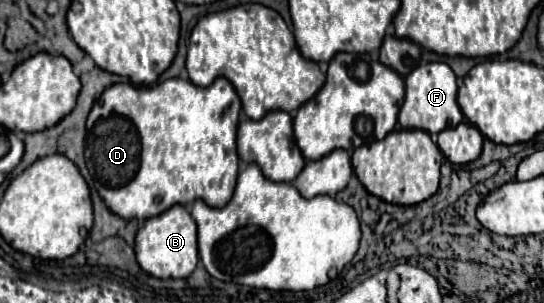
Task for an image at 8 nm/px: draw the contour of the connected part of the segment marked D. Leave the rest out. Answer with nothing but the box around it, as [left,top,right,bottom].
[87,78,241,220]

